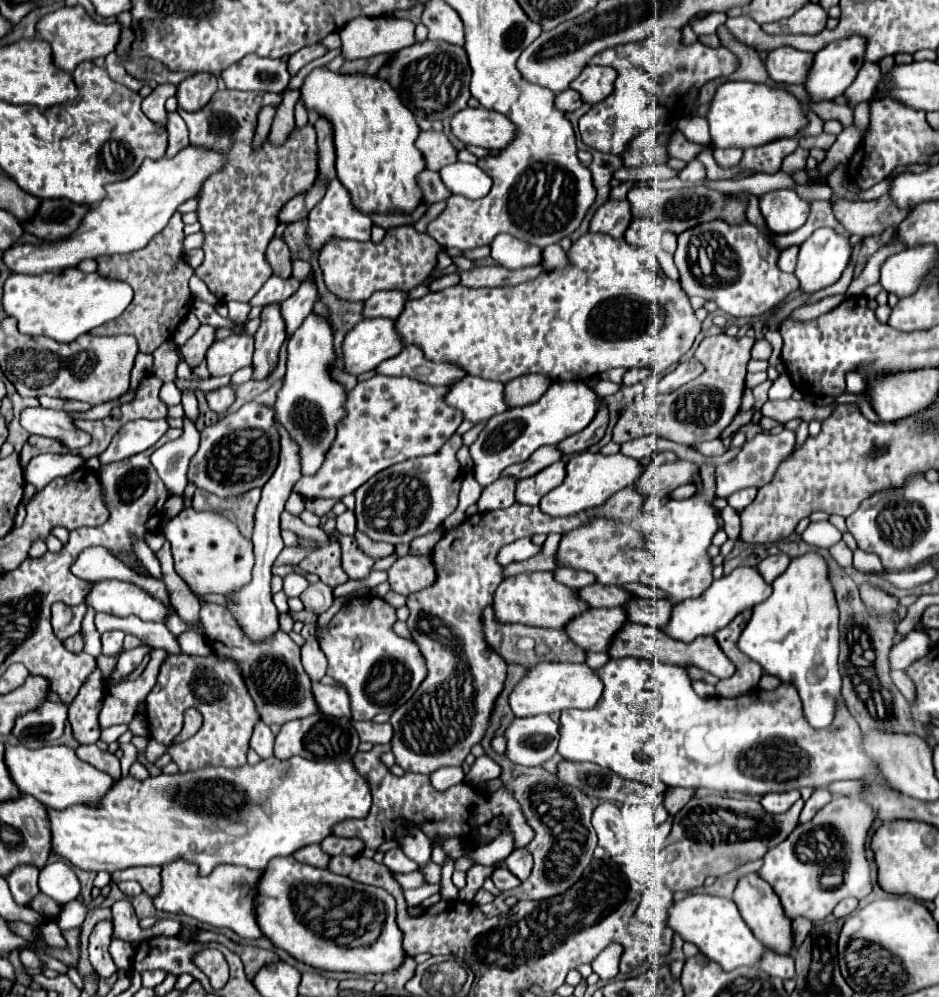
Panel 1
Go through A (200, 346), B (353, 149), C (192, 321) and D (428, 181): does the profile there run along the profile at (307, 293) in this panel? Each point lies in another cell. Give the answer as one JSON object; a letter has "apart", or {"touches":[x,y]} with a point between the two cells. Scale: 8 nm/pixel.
{"A":"apart","B":"apart","C":"apart","D":"apart"}

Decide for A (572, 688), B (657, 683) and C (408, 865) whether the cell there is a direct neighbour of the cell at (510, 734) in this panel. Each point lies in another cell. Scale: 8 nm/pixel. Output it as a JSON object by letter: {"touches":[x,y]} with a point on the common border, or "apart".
{"A":{"touches":[531,715]},"B":{"touches":[559,737]},"C":"apart"}

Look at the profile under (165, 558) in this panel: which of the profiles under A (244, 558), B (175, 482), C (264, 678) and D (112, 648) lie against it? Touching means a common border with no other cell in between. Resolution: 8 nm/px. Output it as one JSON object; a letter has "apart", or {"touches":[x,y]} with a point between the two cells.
{"A":{"touches":[175,569]},"B":"apart","C":{"touches":[199,615]},"D":"apart"}

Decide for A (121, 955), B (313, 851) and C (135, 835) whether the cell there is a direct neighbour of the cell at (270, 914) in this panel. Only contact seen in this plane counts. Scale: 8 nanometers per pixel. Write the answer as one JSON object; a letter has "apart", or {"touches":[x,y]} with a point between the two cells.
{"A":"apart","B":{"touches":[307,864]},"C":{"touches":[276,858]}}

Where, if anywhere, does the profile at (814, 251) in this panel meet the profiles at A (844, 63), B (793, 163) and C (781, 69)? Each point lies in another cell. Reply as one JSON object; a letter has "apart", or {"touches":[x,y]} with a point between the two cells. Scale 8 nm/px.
{"A":"apart","B":"apart","C":"apart"}

